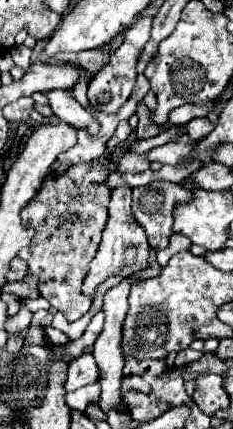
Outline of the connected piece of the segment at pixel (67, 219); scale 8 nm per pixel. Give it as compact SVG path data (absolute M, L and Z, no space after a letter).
M100 161L72 165L64 175L48 177L40 193L36 193L36 197L20 213L24 225L32 227L36 233L28 249L22 249L18 257L24 259L28 263L28 271L38 277L40 295L54 309L64 313L70 323L80 319L92 303L92 297L84 295L80 285L108 223L108 203L112 193L106 185L108 175L110 169Z

